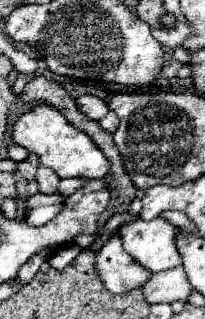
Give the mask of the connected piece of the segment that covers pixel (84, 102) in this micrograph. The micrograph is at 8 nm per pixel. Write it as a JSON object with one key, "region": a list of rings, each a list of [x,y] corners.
{"region":[[[78,96],[76,106],[86,118],[92,118],[92,120],[100,120],[108,112],[108,104],[96,96]]]}

